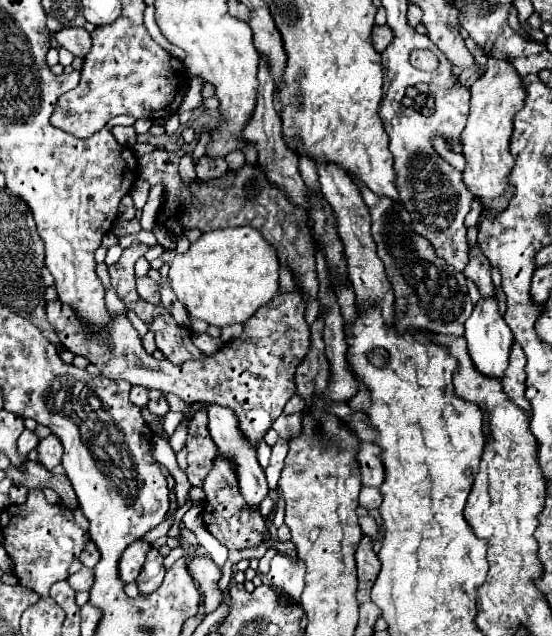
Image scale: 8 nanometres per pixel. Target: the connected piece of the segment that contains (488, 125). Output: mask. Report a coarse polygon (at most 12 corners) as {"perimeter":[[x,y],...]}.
{"perimeter":[[488,59],[462,131],[464,183],[506,207],[508,151],[526,87],[508,59]]}

